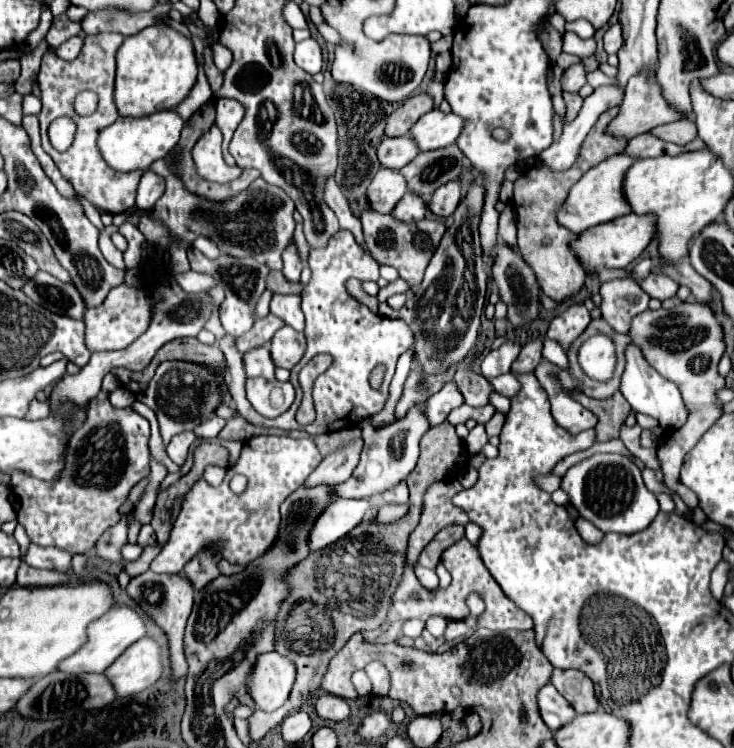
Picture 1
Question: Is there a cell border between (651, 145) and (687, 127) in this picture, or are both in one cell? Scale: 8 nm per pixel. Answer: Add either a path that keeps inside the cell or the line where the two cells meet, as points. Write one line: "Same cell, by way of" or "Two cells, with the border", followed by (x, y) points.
Two cells, with the border (651, 131), (657, 138), (678, 144), (679, 146), (685, 146), (699, 136)

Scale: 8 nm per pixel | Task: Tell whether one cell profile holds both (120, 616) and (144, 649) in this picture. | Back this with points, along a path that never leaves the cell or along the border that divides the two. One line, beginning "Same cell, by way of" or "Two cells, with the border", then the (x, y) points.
Two cells, with the border (105, 673), (107, 668), (123, 652), (126, 652), (129, 646), (136, 644), (137, 640), (141, 640), (141, 638), (148, 637)

